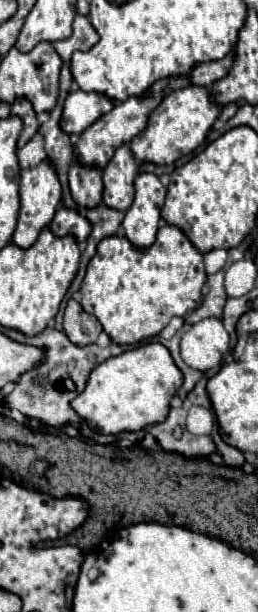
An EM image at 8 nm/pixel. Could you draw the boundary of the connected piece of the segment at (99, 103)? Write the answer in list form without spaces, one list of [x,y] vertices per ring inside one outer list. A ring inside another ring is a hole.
[[[72,90],[64,102],[62,130],[68,134],[82,134],[90,124],[94,124],[102,114],[114,108],[114,100],[98,92]]]

